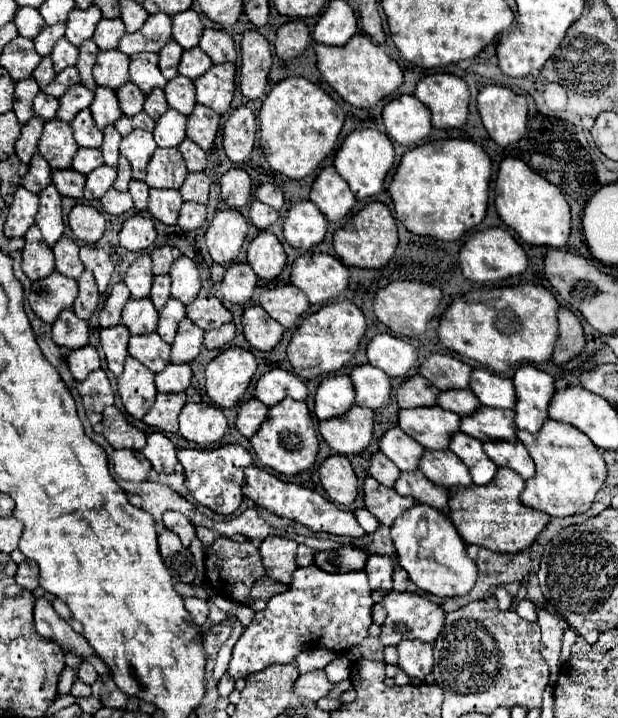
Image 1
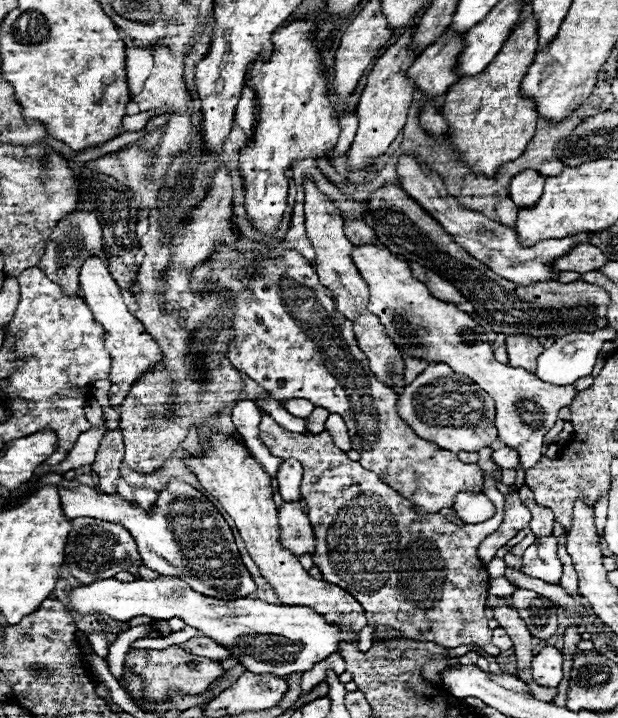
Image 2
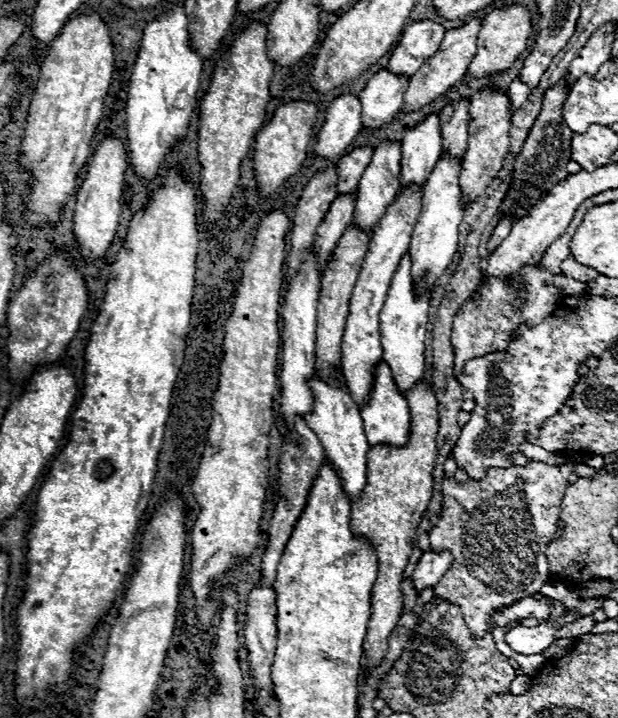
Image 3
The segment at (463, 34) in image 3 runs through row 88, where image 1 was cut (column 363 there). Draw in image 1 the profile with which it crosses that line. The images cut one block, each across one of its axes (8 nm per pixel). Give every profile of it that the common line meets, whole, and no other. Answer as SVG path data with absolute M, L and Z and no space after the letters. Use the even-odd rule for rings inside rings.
M352 406L346 414L324 420L318 424L318 430L326 444L338 454L358 454L372 440L374 412L370 408Z

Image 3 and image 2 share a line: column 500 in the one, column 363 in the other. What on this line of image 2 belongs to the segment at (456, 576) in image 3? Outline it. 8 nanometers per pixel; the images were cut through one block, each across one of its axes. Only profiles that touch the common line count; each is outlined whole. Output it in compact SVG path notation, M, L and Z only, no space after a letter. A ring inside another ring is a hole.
M262 414L260 438L266 448L282 458L296 458L304 466L302 478L302 500L308 504L308 516L316 532L316 556L314 564L322 570L324 580L340 584L348 594L352 594L366 610L368 624L374 626L392 626L400 630L404 638L434 642L444 648L456 648L462 644L476 644L484 648L486 654L498 656L500 650L492 644L492 630L488 628L488 618L484 616L486 596L488 596L488 572L478 558L478 546L486 536L496 532L502 524L504 514L504 494L498 490L498 480L492 474L484 474L482 492L496 500L496 516L484 524L474 526L456 526L450 524L440 514L428 514L422 522L410 524L412 502L402 498L396 490L384 484L376 474L362 468L360 462L354 462L346 456L344 450L334 446L334 440L328 432L312 434L294 434L280 424L276 424L268 414Z

